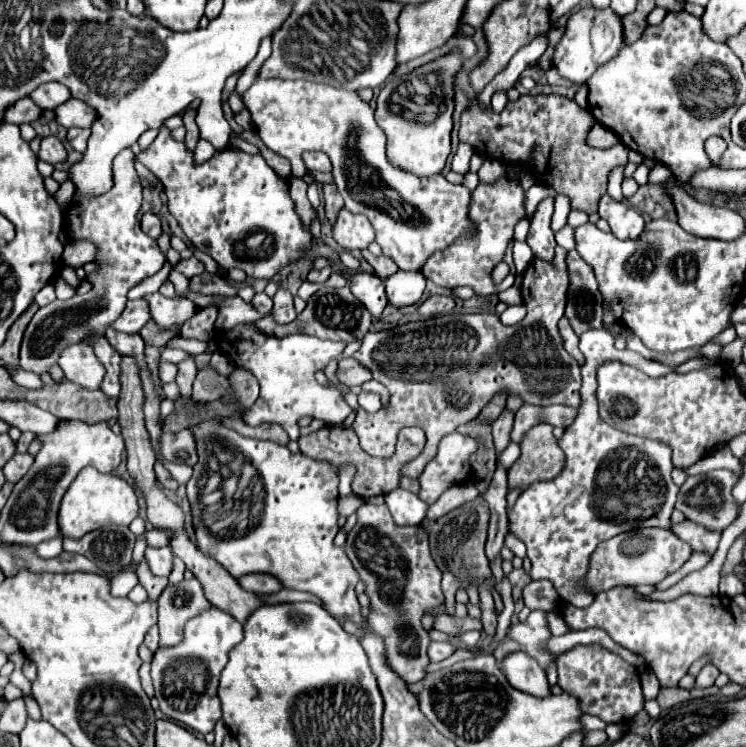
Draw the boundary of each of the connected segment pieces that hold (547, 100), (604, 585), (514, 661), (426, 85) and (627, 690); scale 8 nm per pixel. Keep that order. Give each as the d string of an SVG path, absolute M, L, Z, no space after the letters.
M524 94L518 100L510 100L506 104L506 108L498 114L492 112L492 108L482 108L478 98L472 98L470 104L466 106L466 110L460 116L460 142L468 142L476 148L476 152L480 152L484 158L498 158L498 160L516 160L516 162L526 162L526 158L530 156L530 150L536 146L534 152L534 178L552 186L558 194L566 194L572 200L572 208L574 210L584 210L588 214L594 214L598 208L598 200L606 194L606 182L608 182L608 174L612 168L622 166L628 162L628 148L624 148L624 144L612 146L608 150L598 150L598 148L590 148L586 144L586 136L588 130L596 124L596 120L592 120L592 114L584 108L580 108L574 100L568 100L564 96L556 96L556 94L548 94L548 96L532 96L532 94Z
M638 528L632 532L624 532L596 546L596 552L590 556L590 570L586 574L588 588L598 594L602 590L620 586L620 584L658 584L668 574L680 570L680 566L688 560L692 548L682 542L672 530L666 528Z
M512 652L502 662L500 668L508 682L522 692L532 696L550 696L550 686L540 664L526 652Z
M452 52L440 60L416 68L408 80L396 76L386 82L376 100L376 122L386 134L386 156L394 168L420 178L440 174L450 156L450 132L454 110L454 74L460 54Z
M598 644L592 646L576 646L560 656L556 656L558 666L558 686L580 698L580 706L586 714L598 716L610 724L628 724L642 708L644 708L644 694L640 686L638 670L622 660L620 656L600 648Z

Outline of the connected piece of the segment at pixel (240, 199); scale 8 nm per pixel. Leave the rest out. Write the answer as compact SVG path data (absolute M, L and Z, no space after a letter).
M160 128L156 140L144 154L138 154L134 162L140 162L150 168L166 188L168 210L178 220L180 228L188 236L188 240L202 252L210 254L224 270L240 268L250 278L270 280L280 268L300 258L304 250L310 248L312 234L302 228L300 216L294 210L294 202L290 198L290 186L282 180L262 156L250 156L246 152L230 152L220 150L208 162L200 166L192 166L192 152L186 150L184 142L176 142L170 136L168 128Z

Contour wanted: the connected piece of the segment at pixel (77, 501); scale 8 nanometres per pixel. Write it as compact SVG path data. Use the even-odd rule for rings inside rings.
M88 466L82 468L80 474L74 478L70 488L66 490L58 520L60 520L60 534L64 538L80 538L96 528L102 528L104 524L130 524L138 516L138 496L134 488L114 476L114 474L100 474L96 468Z

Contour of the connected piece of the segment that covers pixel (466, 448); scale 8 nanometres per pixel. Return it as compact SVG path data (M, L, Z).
M452 432L442 438L438 446L438 454L428 462L424 472L420 474L420 500L426 504L434 504L442 492L452 488L454 484L468 482L470 476L470 456L478 450L478 442L470 436Z

